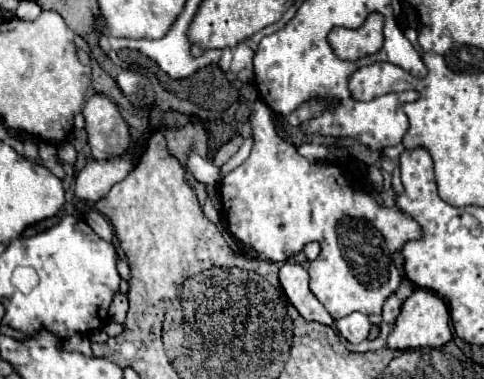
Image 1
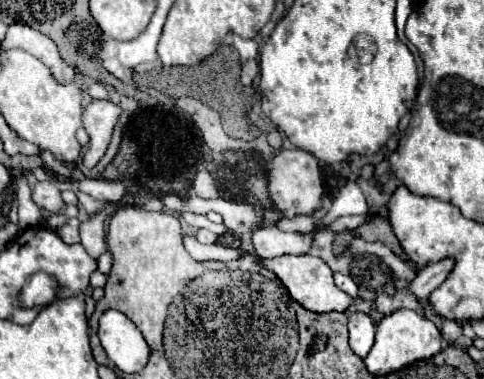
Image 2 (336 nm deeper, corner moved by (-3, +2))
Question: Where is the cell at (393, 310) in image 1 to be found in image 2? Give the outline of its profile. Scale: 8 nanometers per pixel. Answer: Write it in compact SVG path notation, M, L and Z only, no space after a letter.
M443 259L439 263L433 263L433 265L427 265L423 269L419 269L417 277L411 281L409 285L409 291L421 299L421 301L427 301L431 291L437 289L449 275L449 271L453 269L453 261L451 259Z

